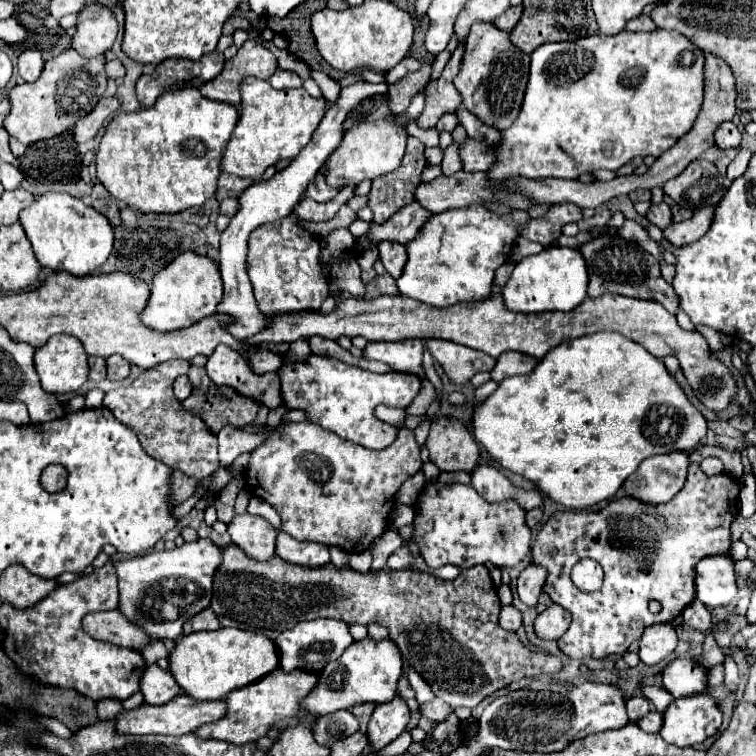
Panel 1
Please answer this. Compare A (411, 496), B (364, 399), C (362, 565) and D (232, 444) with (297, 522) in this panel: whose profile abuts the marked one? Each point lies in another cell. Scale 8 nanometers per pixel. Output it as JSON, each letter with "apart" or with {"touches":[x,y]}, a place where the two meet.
{"A":{"touches":[402,483]},"B":{"touches":[352,440]},"C":{"touches":[359,552]},"D":{"touches":[261,443]}}

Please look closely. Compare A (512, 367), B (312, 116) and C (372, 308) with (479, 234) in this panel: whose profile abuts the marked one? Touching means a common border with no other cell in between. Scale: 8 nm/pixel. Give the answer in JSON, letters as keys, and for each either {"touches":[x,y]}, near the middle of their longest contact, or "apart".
{"A":"apart","B":"apart","C":{"touches":[441,307]}}

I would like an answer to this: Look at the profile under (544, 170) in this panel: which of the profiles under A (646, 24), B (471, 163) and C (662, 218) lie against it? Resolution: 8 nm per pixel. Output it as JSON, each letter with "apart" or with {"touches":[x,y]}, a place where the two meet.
{"A":{"touches":[639,31]},"B":{"touches":[493,162]},"C":"apart"}

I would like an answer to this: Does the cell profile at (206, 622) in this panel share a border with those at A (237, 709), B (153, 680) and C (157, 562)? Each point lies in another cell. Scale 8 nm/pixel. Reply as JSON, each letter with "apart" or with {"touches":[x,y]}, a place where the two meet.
{"A":"apart","B":"apart","C":{"touches":[192,616]}}

